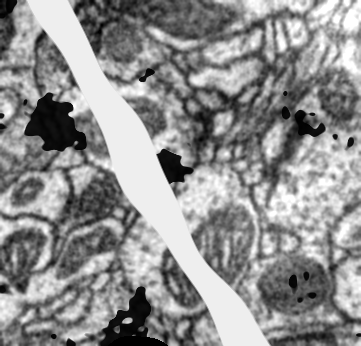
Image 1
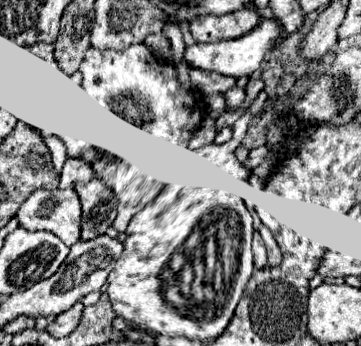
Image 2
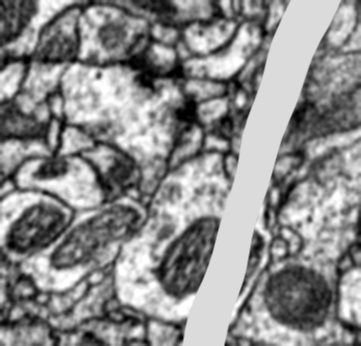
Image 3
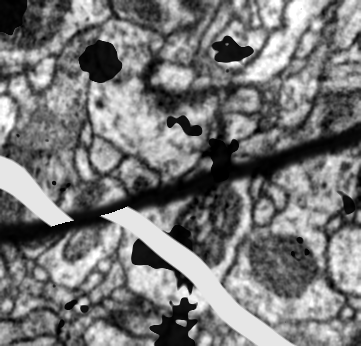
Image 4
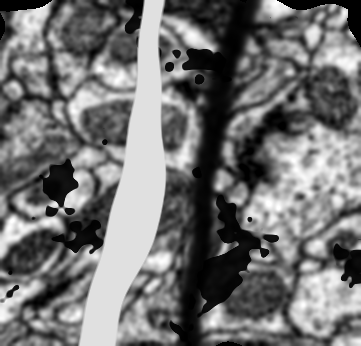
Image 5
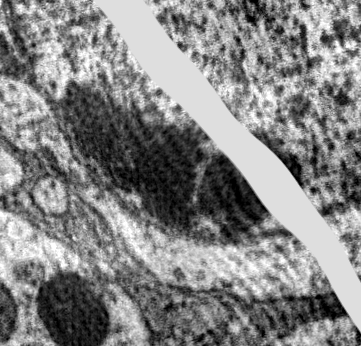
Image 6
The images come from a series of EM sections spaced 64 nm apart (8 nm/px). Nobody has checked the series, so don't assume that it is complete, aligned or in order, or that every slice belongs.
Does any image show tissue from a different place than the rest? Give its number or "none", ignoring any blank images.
6

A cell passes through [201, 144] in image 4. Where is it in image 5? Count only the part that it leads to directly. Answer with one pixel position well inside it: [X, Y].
[172, 131]

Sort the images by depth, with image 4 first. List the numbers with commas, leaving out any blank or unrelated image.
4, 3, 2, 1, 5

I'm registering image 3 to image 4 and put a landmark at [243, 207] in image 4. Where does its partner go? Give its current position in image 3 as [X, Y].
[264, 246]

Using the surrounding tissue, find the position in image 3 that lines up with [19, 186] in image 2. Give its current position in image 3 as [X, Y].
[9, 154]

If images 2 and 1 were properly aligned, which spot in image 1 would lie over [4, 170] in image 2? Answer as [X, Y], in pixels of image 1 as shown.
[4, 149]

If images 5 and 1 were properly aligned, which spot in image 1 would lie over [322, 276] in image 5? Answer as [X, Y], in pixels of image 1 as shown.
[350, 267]

